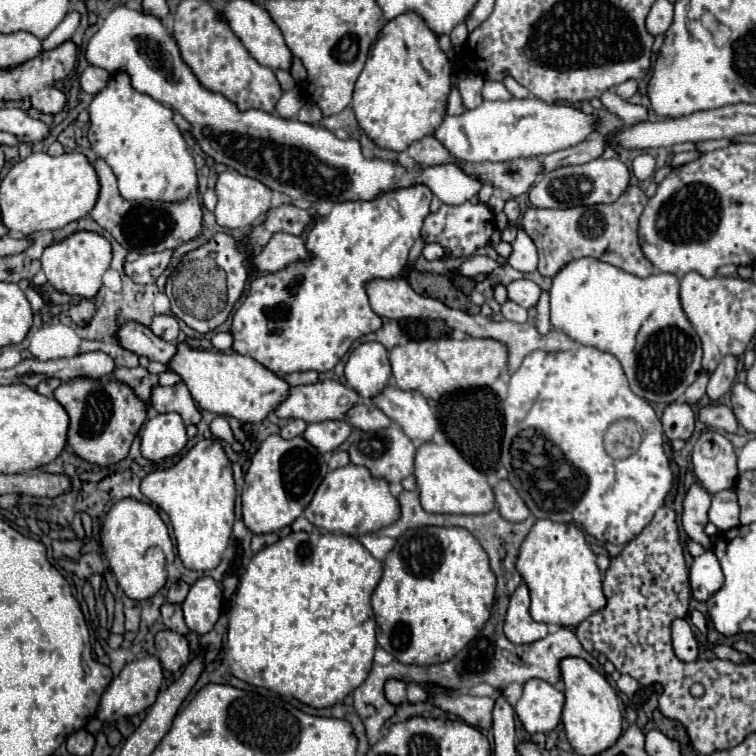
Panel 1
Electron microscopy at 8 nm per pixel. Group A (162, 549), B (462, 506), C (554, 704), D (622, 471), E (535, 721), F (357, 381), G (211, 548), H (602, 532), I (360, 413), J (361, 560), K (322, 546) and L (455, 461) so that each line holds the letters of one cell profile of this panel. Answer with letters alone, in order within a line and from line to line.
A
B L
C E
D H
F
G
I
J K

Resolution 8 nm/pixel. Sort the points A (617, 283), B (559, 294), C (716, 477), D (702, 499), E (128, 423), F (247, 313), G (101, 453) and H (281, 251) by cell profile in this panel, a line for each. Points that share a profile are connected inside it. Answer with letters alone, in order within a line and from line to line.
A B
C
D
E G
F
H

